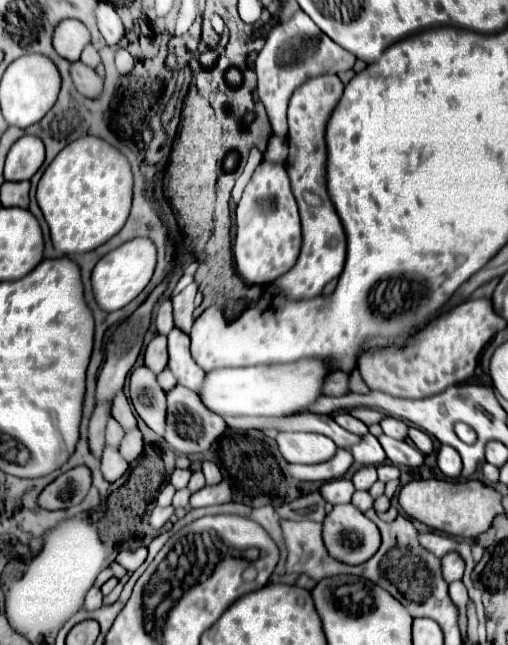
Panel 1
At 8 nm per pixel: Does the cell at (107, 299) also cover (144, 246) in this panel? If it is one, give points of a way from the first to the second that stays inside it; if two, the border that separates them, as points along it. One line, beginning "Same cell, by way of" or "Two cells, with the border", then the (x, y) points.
Same cell, by way of (113, 300), (118, 286)

